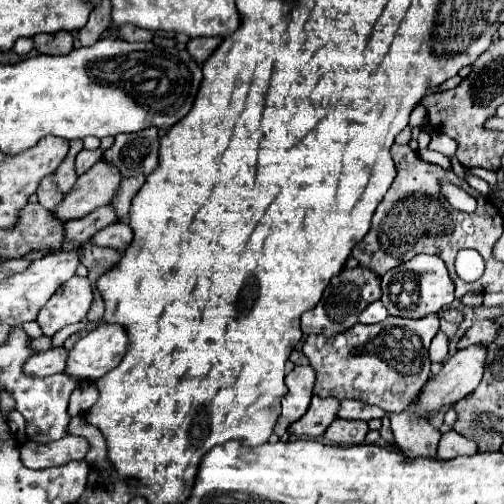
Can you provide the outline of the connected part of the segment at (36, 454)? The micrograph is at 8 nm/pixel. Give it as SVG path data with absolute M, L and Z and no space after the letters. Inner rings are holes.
M65 436L61 440L47 442L47 444L27 440L21 446L21 462L27 468L43 470L51 466L63 466L71 460L81 460L85 458L87 450L89 450L89 444L81 436Z

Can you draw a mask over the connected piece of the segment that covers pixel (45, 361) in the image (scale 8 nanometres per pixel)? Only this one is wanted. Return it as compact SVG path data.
M51 348L47 352L33 354L23 364L23 372L27 376L51 376L65 370L65 358L67 358L65 348Z

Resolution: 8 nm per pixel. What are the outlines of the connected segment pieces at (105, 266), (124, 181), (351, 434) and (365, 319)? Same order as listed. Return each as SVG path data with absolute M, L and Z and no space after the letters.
M83 244L81 250L79 250L79 254L81 254L81 264L85 264L87 270L89 270L87 278L89 278L91 286L95 286L97 278L105 270L109 270L111 266L115 266L119 262L119 258L121 258L121 252L117 252L113 248L99 248L99 246L93 246L93 244L91 246Z
M141 130L141 134L119 134L115 138L113 146L103 152L103 160L109 166L113 166L113 168L117 168L121 172L121 188L117 190L117 194L111 200L111 206L115 208L115 214L117 214L119 220L127 218L133 196L143 186L147 174L151 174L159 166L159 160L157 160L157 154L159 154L159 136L157 136L157 132L159 130Z
M335 420L325 430L323 438L329 444L363 444L367 432L369 432L367 422L359 422L359 420Z
M377 300L365 308L365 312L359 316L359 322L361 324L375 324L375 322L381 322L385 318L387 318L387 310L385 310L383 302Z

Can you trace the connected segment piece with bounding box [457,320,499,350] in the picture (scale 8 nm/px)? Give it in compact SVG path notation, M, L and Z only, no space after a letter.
M481 320L481 322L475 322L467 332L465 336L457 342L457 350L463 350L463 348L469 348L469 346L489 346L489 342L493 342L493 338L497 336L497 330L499 326L493 326L491 320Z

